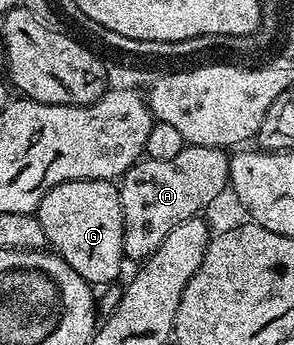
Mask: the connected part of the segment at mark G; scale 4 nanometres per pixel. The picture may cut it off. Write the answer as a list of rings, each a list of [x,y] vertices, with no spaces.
[[[91,178],[90,180],[74,180],[73,182],[63,182],[46,196],[42,196],[40,206],[34,211],[36,219],[40,221],[40,226],[44,234],[48,237],[48,246],[61,258],[78,272],[87,282],[91,282],[93,287],[103,288],[109,282],[117,281],[121,276],[120,265],[126,262],[124,256],[124,221],[122,220],[122,204],[120,203],[120,192],[115,181],[106,178]]]

